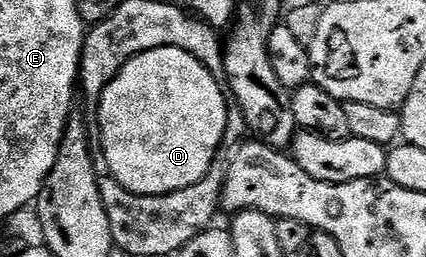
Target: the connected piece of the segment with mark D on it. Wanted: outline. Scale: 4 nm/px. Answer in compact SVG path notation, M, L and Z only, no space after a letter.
M164 46L133 57L104 89L97 105L101 142L113 178L137 195L165 195L198 183L220 151L229 107L225 91L189 52Z

